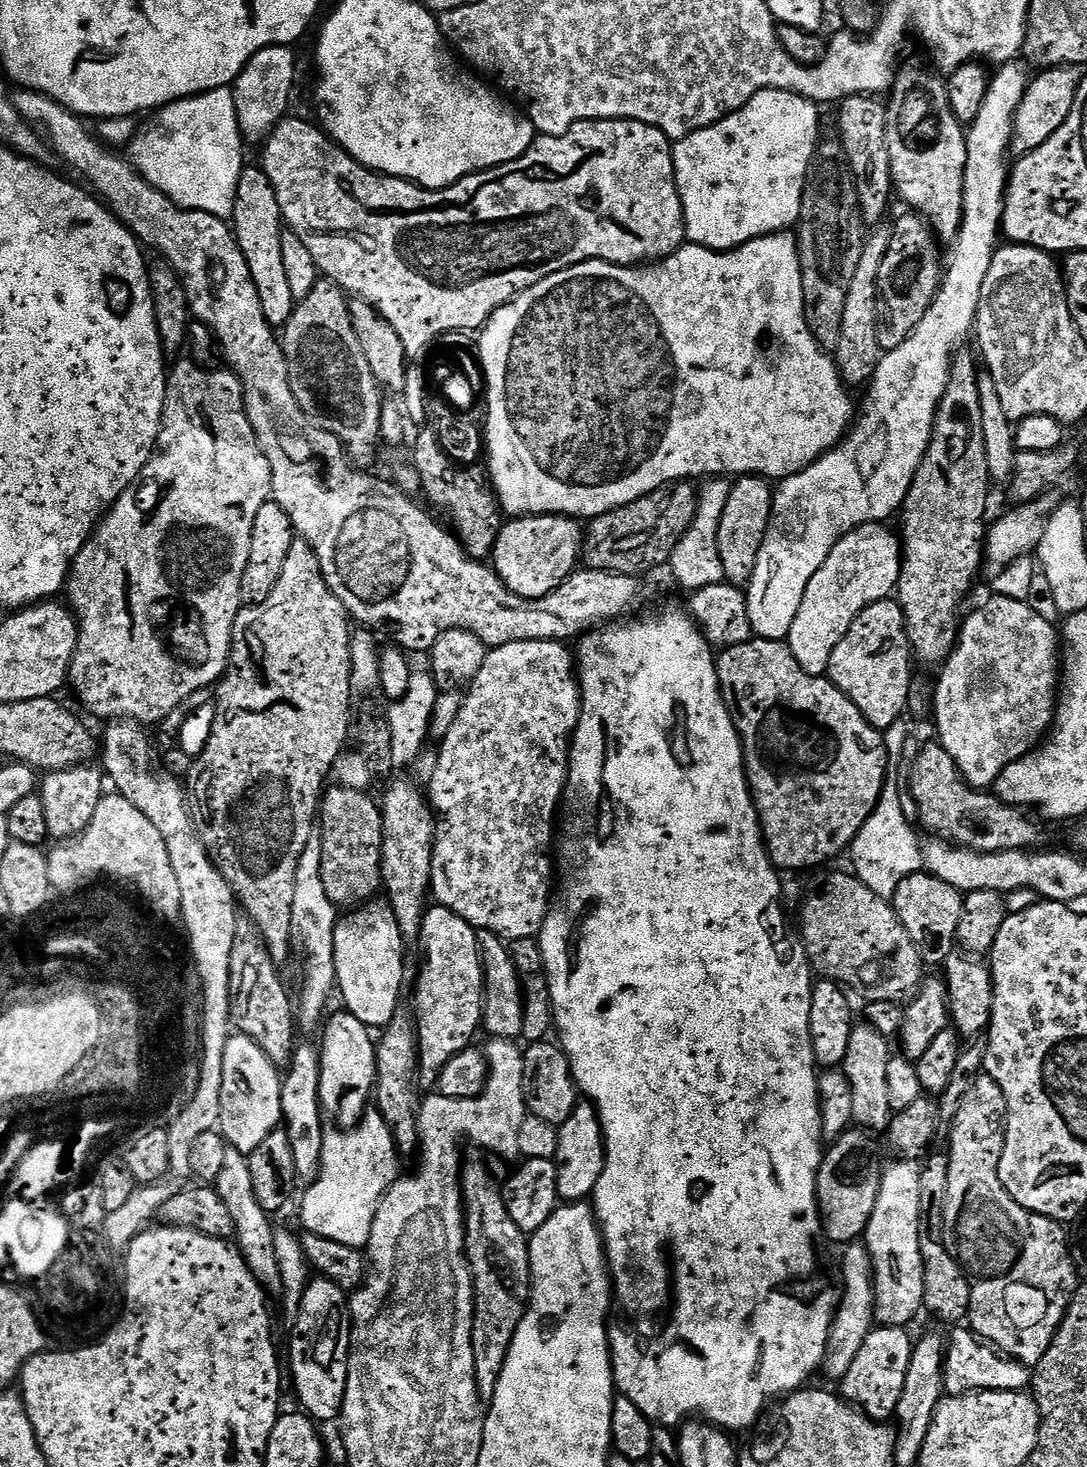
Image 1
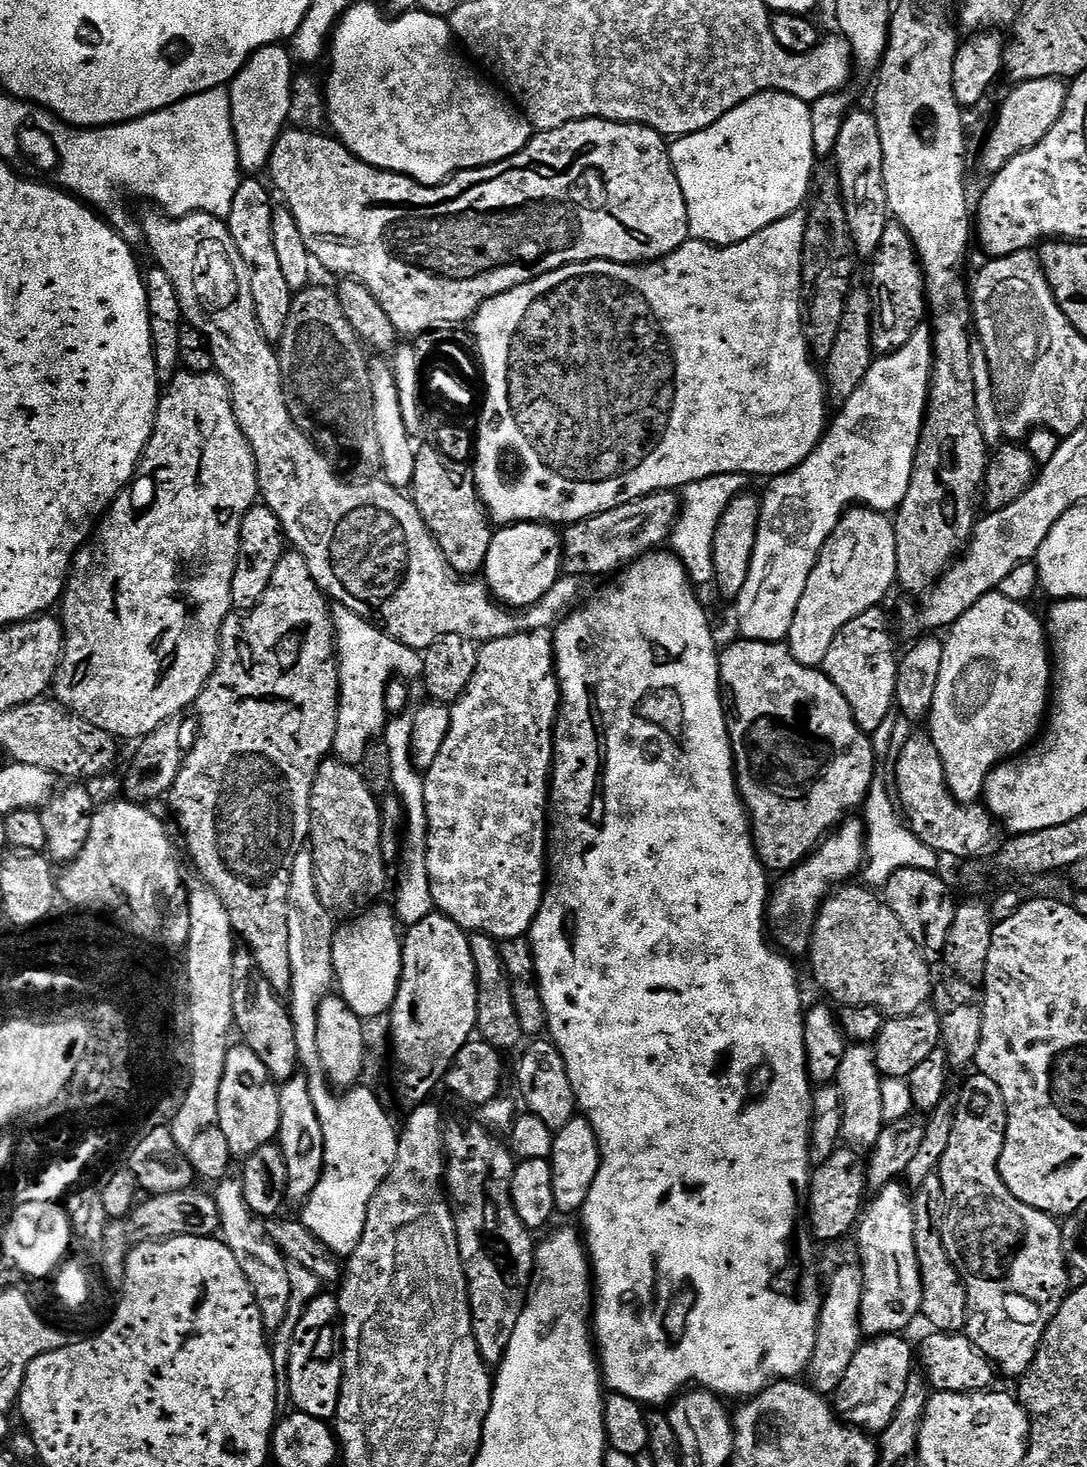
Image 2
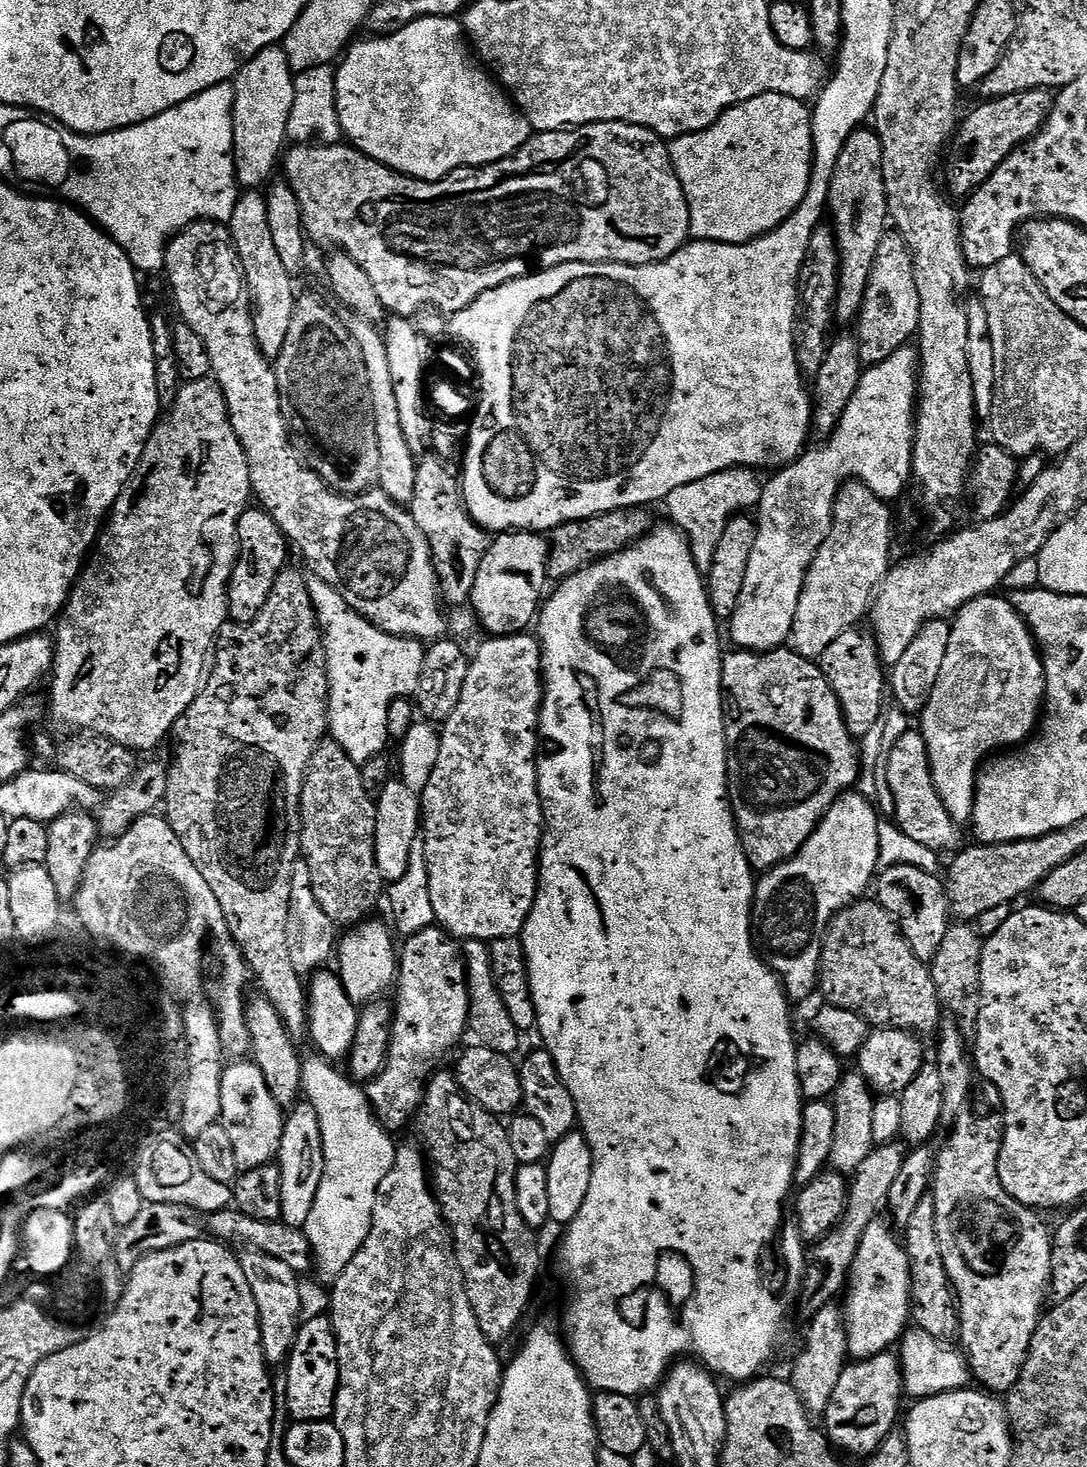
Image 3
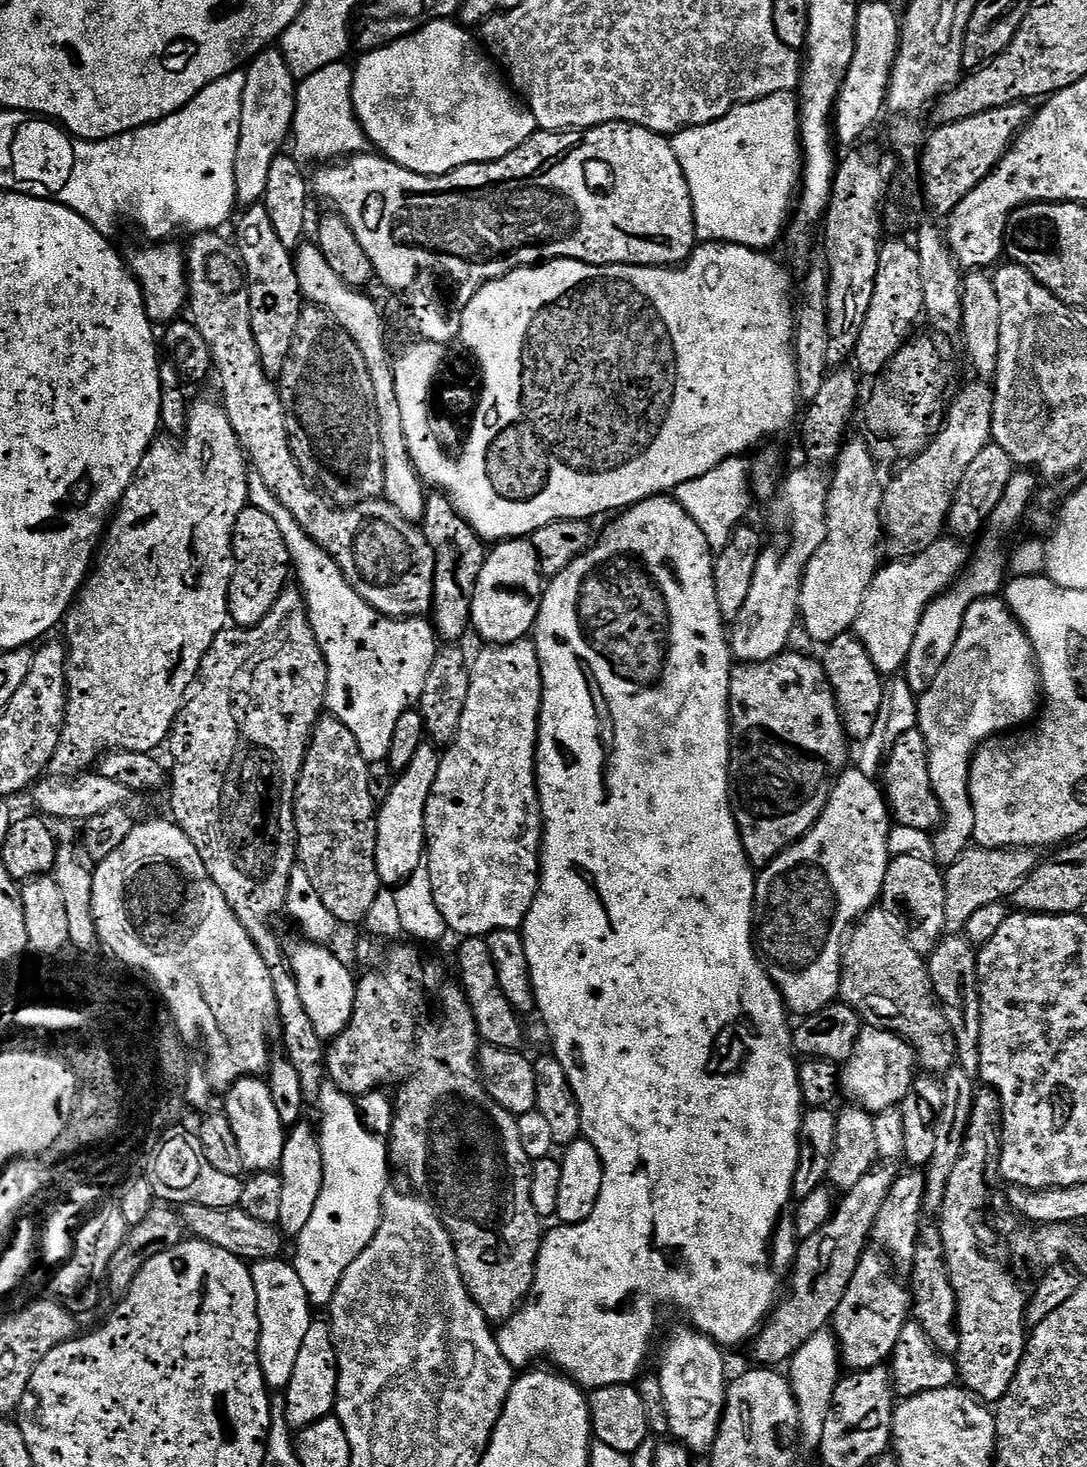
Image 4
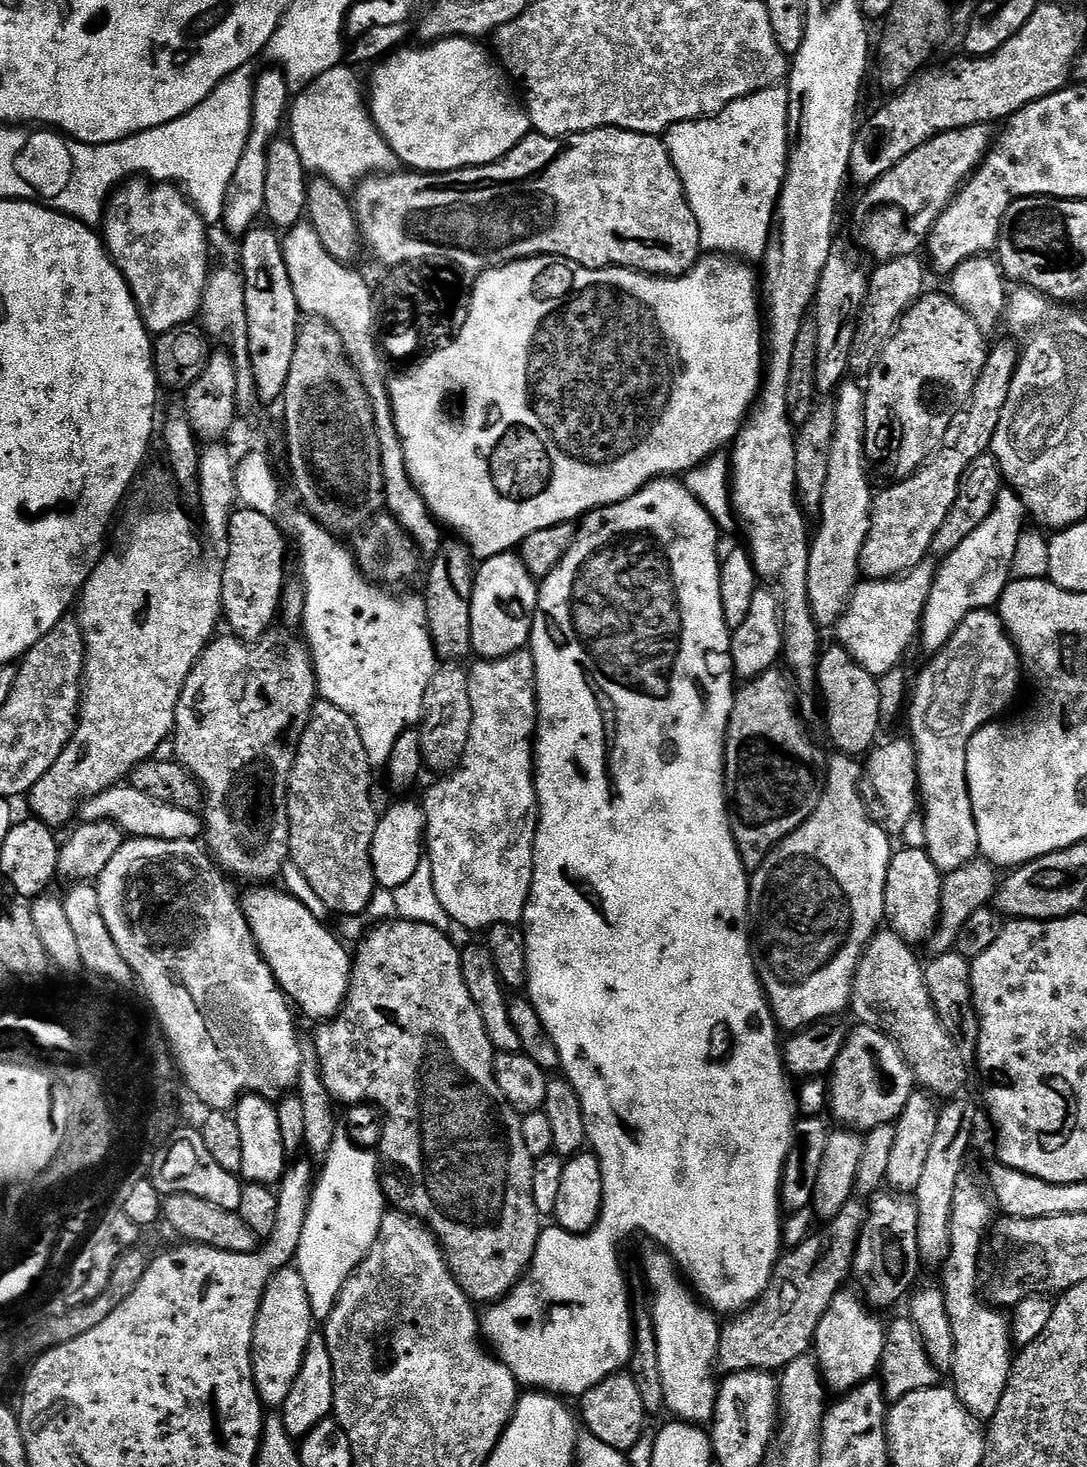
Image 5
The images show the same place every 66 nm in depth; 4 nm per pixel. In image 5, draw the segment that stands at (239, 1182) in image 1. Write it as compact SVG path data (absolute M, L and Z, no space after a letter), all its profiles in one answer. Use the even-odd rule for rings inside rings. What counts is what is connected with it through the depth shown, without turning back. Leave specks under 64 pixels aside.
M295 1267L280 1269L266 1286L264 1297L258 1310L258 1318L252 1325L252 1373L256 1389L260 1395L260 1403L268 1410L280 1410L290 1395L290 1390L297 1381L302 1370L303 1356L307 1344L314 1333L314 1317L310 1310L310 1298L306 1294L306 1282L302 1282L302 1274Z

